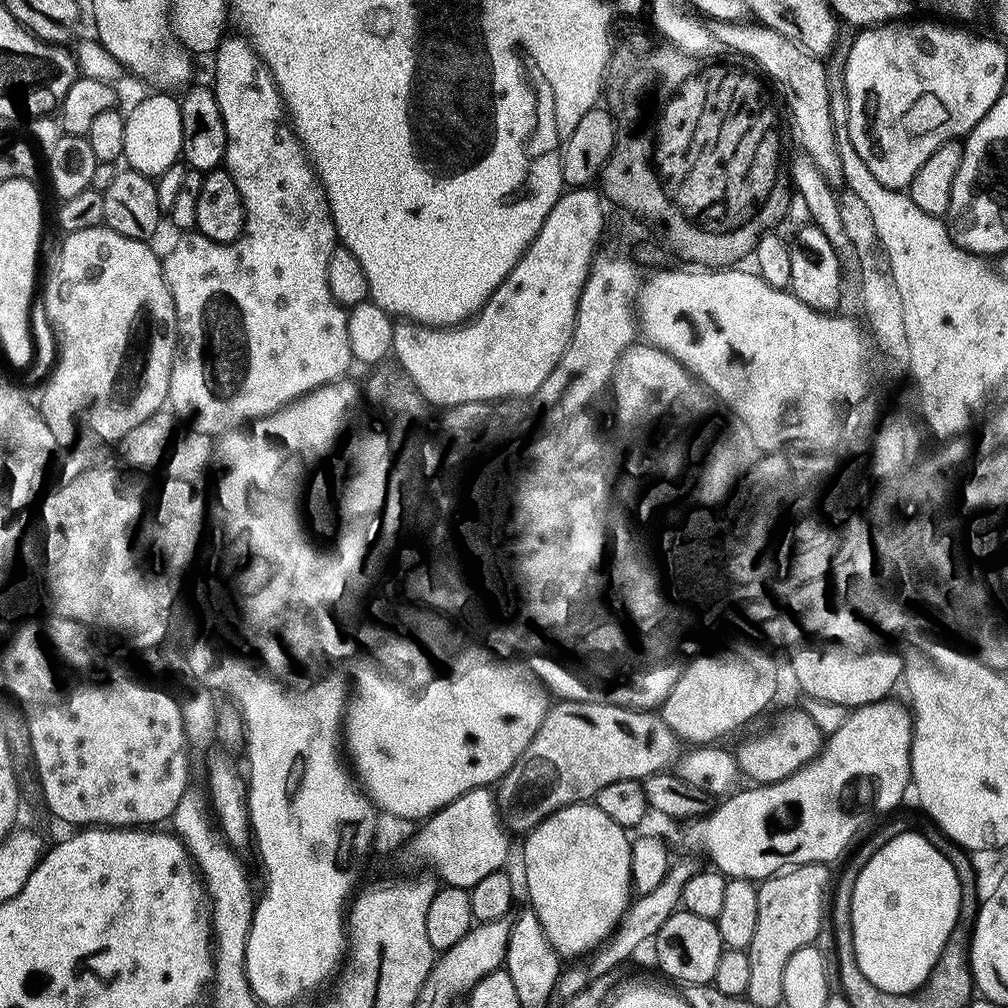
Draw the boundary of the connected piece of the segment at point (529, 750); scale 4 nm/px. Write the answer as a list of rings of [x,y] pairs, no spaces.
[[[562,700],[549,707],[546,718],[542,718],[542,726],[538,726],[538,734],[530,738],[530,746],[522,750],[518,762],[514,762],[510,771],[498,781],[498,787],[494,792],[496,808],[509,833],[527,834],[550,814],[571,804],[591,801],[598,794],[598,790],[602,790],[602,786],[610,786],[610,782],[623,780],[643,782],[647,776],[671,769],[681,751],[680,737],[670,730],[670,726],[666,726],[663,715],[655,711],[623,708],[597,700],[594,702]]]

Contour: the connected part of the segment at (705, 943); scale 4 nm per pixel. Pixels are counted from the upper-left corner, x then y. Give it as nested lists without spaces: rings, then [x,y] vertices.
[[[678,910],[662,922],[658,934],[654,938],[656,944],[656,964],[672,980],[677,980],[680,986],[690,984],[712,984],[718,960],[725,947],[722,934],[718,934],[715,920],[701,918],[698,914],[690,914]]]

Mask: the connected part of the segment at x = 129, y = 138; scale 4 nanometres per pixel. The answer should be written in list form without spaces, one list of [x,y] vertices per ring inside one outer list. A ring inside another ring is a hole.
[[[152,94],[140,100],[124,117],[126,122],[126,146],[123,159],[127,167],[151,178],[159,178],[182,156],[182,114],[180,102],[172,94]]]

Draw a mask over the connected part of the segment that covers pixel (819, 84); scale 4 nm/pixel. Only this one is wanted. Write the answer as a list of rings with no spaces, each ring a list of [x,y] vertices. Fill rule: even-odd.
[[[721,20],[715,25],[716,39],[725,49],[741,52],[749,56],[761,73],[768,74],[769,81],[777,80],[792,97],[788,100],[788,112],[792,115],[792,124],[796,127],[796,138],[803,153],[818,166],[818,170],[828,179],[829,184],[844,184],[844,167],[838,154],[836,135],[832,129],[833,93],[828,93],[828,72],[824,69],[825,61],[818,56],[811,56],[801,44],[795,44],[773,28],[761,22],[737,22]]]

